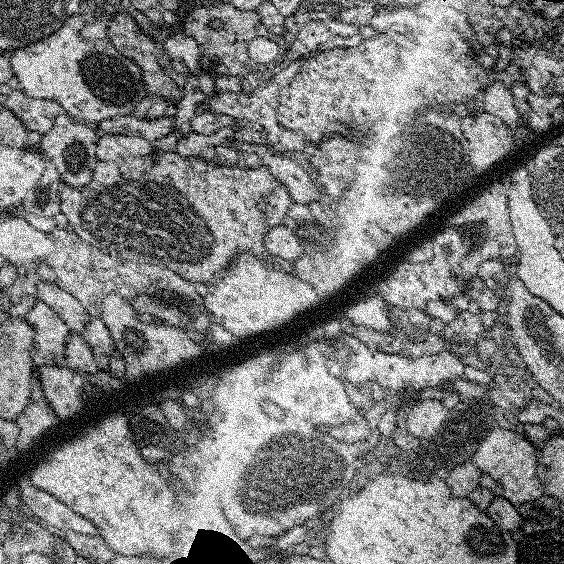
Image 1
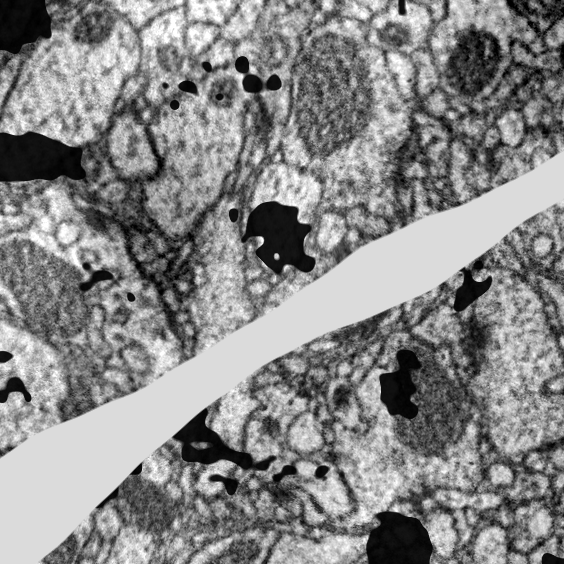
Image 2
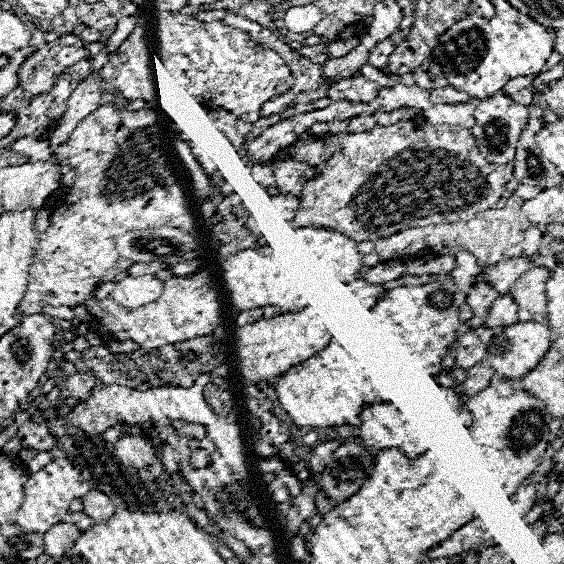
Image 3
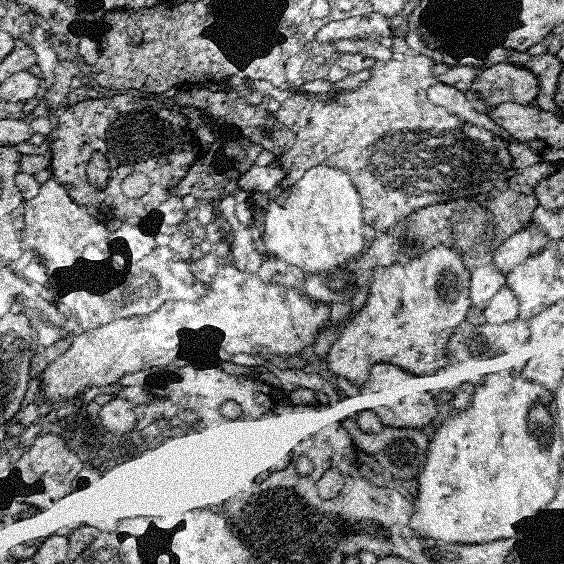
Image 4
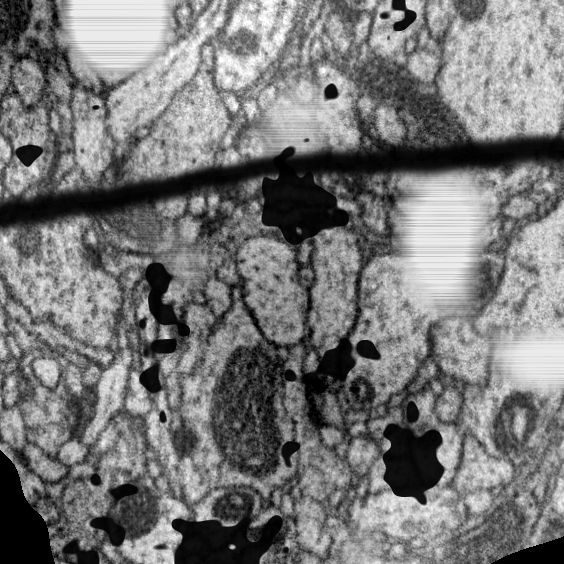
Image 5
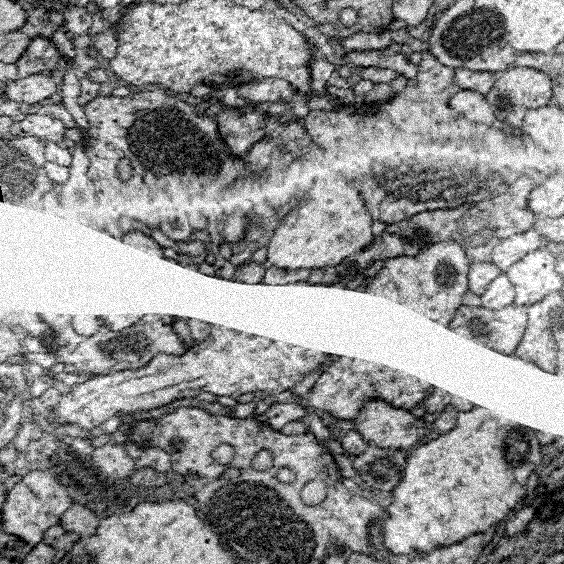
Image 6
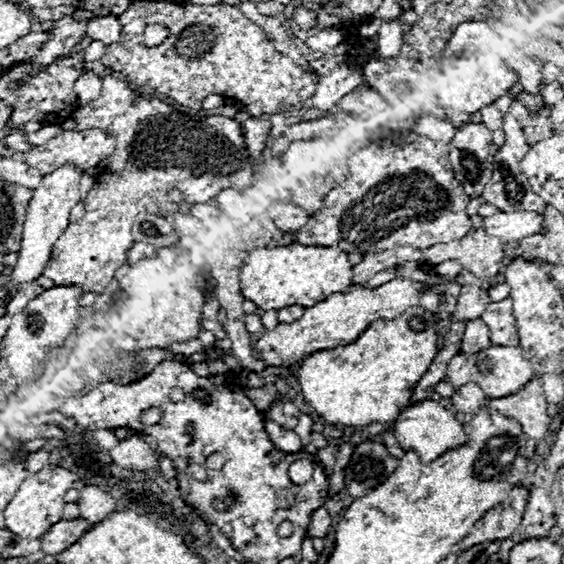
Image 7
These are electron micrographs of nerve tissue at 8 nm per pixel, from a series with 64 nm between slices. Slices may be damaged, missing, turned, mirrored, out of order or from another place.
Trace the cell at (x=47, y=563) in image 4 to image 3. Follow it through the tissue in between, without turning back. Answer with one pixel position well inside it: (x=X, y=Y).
(x=61, y=537)

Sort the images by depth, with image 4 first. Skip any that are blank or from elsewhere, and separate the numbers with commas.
4, 6, 2, 1, 3, 5, 7

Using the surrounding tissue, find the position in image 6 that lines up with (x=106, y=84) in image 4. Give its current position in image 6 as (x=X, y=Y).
(x=127, y=83)

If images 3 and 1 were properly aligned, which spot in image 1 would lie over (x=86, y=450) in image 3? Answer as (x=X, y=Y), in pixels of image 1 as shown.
(x=474, y=420)

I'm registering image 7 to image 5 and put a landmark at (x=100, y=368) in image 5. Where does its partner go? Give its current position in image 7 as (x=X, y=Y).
(x=325, y=70)

